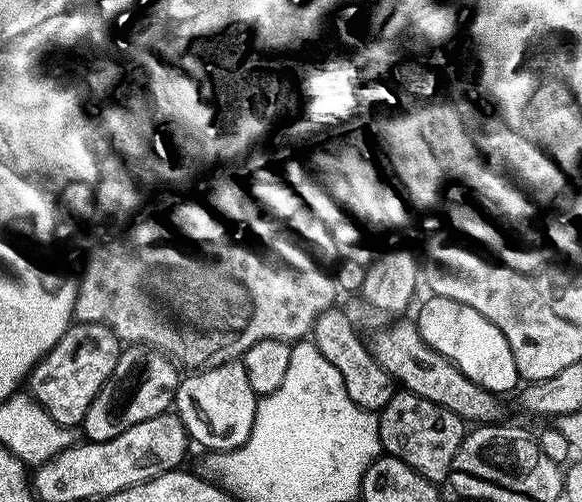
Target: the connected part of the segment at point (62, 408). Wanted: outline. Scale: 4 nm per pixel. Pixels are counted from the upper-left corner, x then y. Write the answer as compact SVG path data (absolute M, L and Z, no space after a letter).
M82 322L71 329L42 360L35 363L29 375L29 393L47 409L49 416L62 426L78 427L87 410L109 380L121 353L115 331L100 322Z

